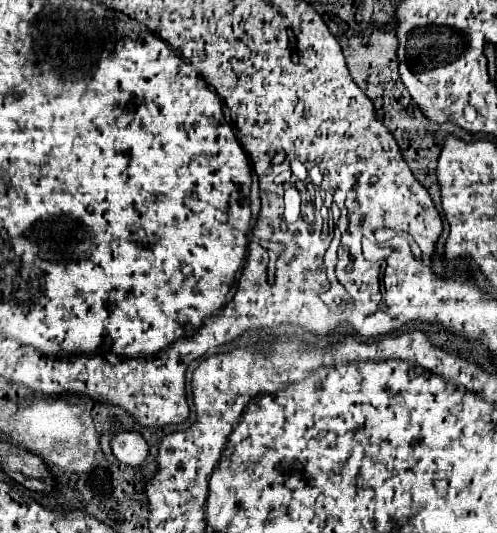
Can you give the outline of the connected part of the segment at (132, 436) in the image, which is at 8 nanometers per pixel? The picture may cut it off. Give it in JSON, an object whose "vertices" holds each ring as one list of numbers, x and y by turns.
{"vertices":[[117,429,111,439,111,451,125,465,141,465,149,453,149,447,137,431]]}

